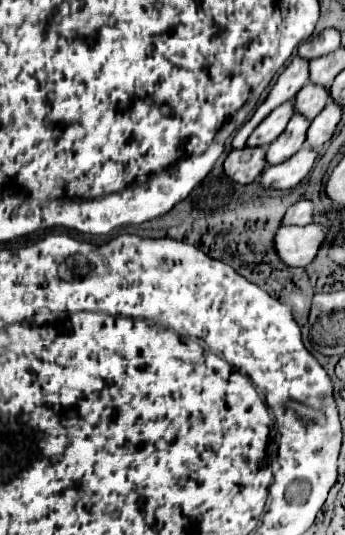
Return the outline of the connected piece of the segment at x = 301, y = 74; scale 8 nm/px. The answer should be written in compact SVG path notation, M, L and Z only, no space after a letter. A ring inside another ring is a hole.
M293 56L293 60L289 62L289 66L279 74L279 78L273 84L273 88L271 88L269 96L265 98L265 102L255 110L255 114L251 116L251 120L245 122L241 126L241 130L237 130L237 134L233 138L233 148L245 146L247 138L251 136L251 132L267 118L267 114L273 112L283 102L293 100L297 96L297 92L307 82L309 82L309 60L305 60L301 56Z

